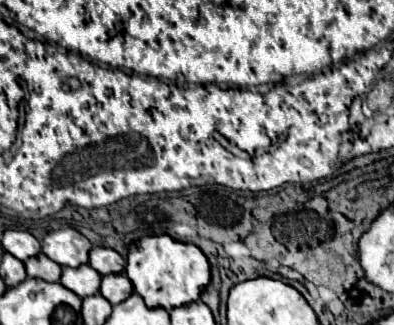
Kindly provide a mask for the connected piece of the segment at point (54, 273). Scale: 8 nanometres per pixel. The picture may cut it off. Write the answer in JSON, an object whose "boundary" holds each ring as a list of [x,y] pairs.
{"boundary":[[[43,252],[33,258],[27,258],[25,268],[27,268],[27,276],[39,278],[45,282],[59,282],[61,278],[61,266],[51,258],[47,258]]]}

